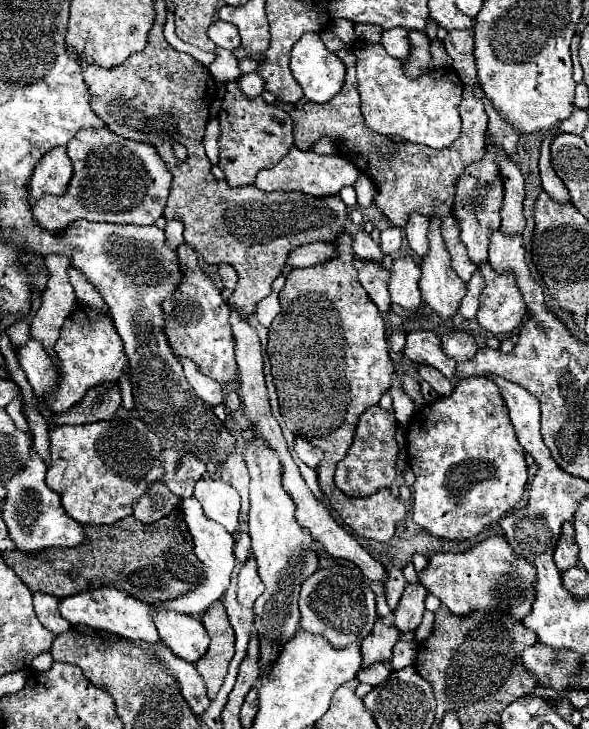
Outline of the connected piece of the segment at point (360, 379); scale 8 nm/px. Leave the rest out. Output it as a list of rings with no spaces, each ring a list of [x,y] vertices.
[[[344,231],[334,242],[338,251],[335,259],[288,273],[286,285],[280,291],[282,311],[270,325],[268,357],[286,429],[324,451],[324,459],[316,471],[318,485],[328,497],[330,507],[356,535],[388,543],[396,523],[406,515],[404,505],[394,499],[388,489],[380,489],[364,499],[344,495],[334,485],[334,469],[338,459],[346,457],[360,415],[390,391],[394,379],[400,381],[418,407],[426,401],[420,384],[411,376],[399,377],[394,369],[386,343],[384,319],[358,281],[352,244],[350,233]]]

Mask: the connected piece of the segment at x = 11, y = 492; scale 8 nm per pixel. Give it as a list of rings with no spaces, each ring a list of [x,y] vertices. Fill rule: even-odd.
[[[32,451],[30,461],[26,463],[24,471],[14,475],[10,483],[6,483],[8,497],[2,507],[2,519],[8,525],[8,533],[16,543],[16,549],[22,549],[24,553],[28,551],[40,551],[46,547],[74,547],[86,539],[86,531],[82,523],[74,521],[70,515],[60,505],[58,493],[50,491],[44,483],[46,475],[46,465],[42,459],[38,459],[36,451]]]

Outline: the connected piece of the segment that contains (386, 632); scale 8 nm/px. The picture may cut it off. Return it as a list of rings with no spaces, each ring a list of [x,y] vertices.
[[[376,623],[372,633],[360,643],[362,649],[362,669],[368,669],[374,663],[384,663],[392,659],[392,647],[400,639],[398,629]]]

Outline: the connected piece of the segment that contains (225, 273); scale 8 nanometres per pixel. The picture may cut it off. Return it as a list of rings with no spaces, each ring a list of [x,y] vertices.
[[[221,264],[222,265],[222,283],[224,283],[224,287],[226,289],[236,289],[236,271],[232,269],[231,265],[228,264]]]

